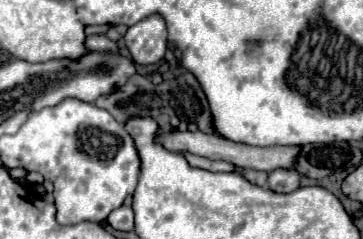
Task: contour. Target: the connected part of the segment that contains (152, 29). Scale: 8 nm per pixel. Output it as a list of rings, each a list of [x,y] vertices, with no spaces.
[[[146,17],[140,23],[128,27],[124,35],[124,43],[138,65],[154,65],[164,59],[168,41],[166,41],[166,25],[162,17]]]

